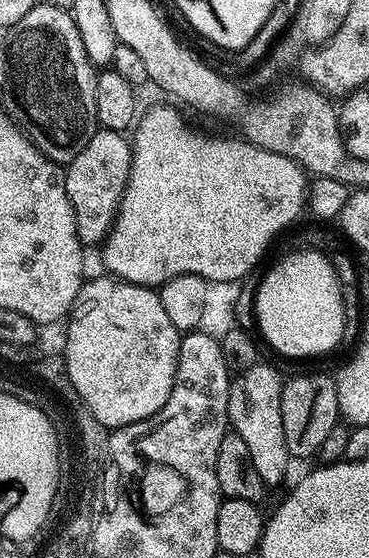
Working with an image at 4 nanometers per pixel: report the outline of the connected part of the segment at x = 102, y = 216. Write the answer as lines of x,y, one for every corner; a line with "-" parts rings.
97,129
94,137
86,141
86,149
66,164
66,197
70,197
70,205
74,209
81,244
103,244
112,230
132,168
132,144
124,138
119,131

